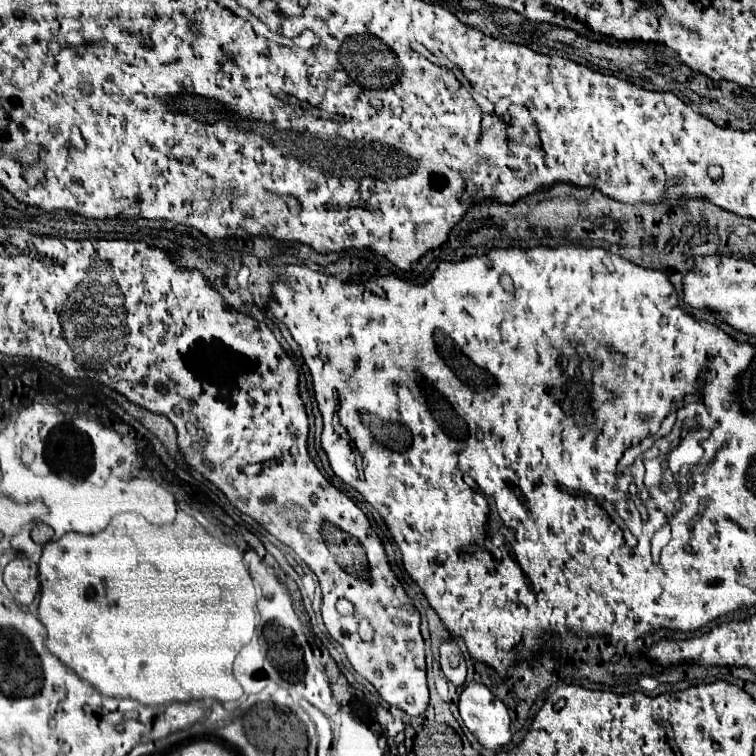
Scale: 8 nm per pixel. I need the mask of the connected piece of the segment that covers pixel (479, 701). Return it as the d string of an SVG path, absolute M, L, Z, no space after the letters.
M468 682L460 690L458 710L466 728L484 748L500 750L510 742L512 730L508 710L482 682Z

